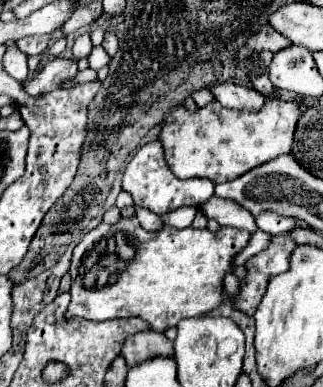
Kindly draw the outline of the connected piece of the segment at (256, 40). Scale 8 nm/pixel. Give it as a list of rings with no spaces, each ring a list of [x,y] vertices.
[[[264,25],[258,33],[254,33],[248,39],[248,49],[254,49],[254,51],[266,49],[266,51],[278,53],[286,47],[290,47],[290,39],[286,39],[282,33],[278,33],[272,25]]]

